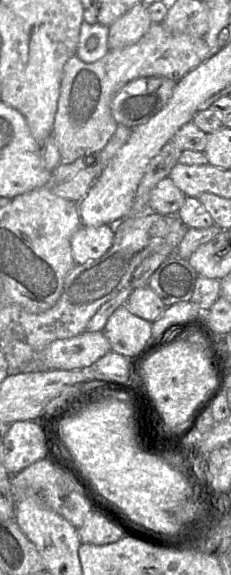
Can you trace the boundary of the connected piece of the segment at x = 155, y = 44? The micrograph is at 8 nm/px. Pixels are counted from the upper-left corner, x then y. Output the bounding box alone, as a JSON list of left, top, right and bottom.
[52,23,212,163]

